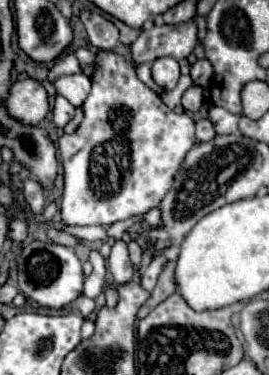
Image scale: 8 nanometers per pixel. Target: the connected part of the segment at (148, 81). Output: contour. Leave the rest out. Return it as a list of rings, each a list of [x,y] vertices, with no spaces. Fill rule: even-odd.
[[[147,64],[136,65],[136,72],[137,72],[137,74],[139,74],[139,78],[141,78],[141,80],[143,80],[143,82],[145,82],[145,85],[149,86],[149,88],[151,88],[151,90],[155,90],[155,92],[157,92],[157,94],[159,94],[159,96],[161,96],[161,94],[165,94],[165,90],[163,90],[163,88],[161,88],[161,86],[157,86],[157,84],[155,84],[155,82],[153,82],[153,78],[151,75],[151,69],[150,69],[149,65],[147,65]]]

